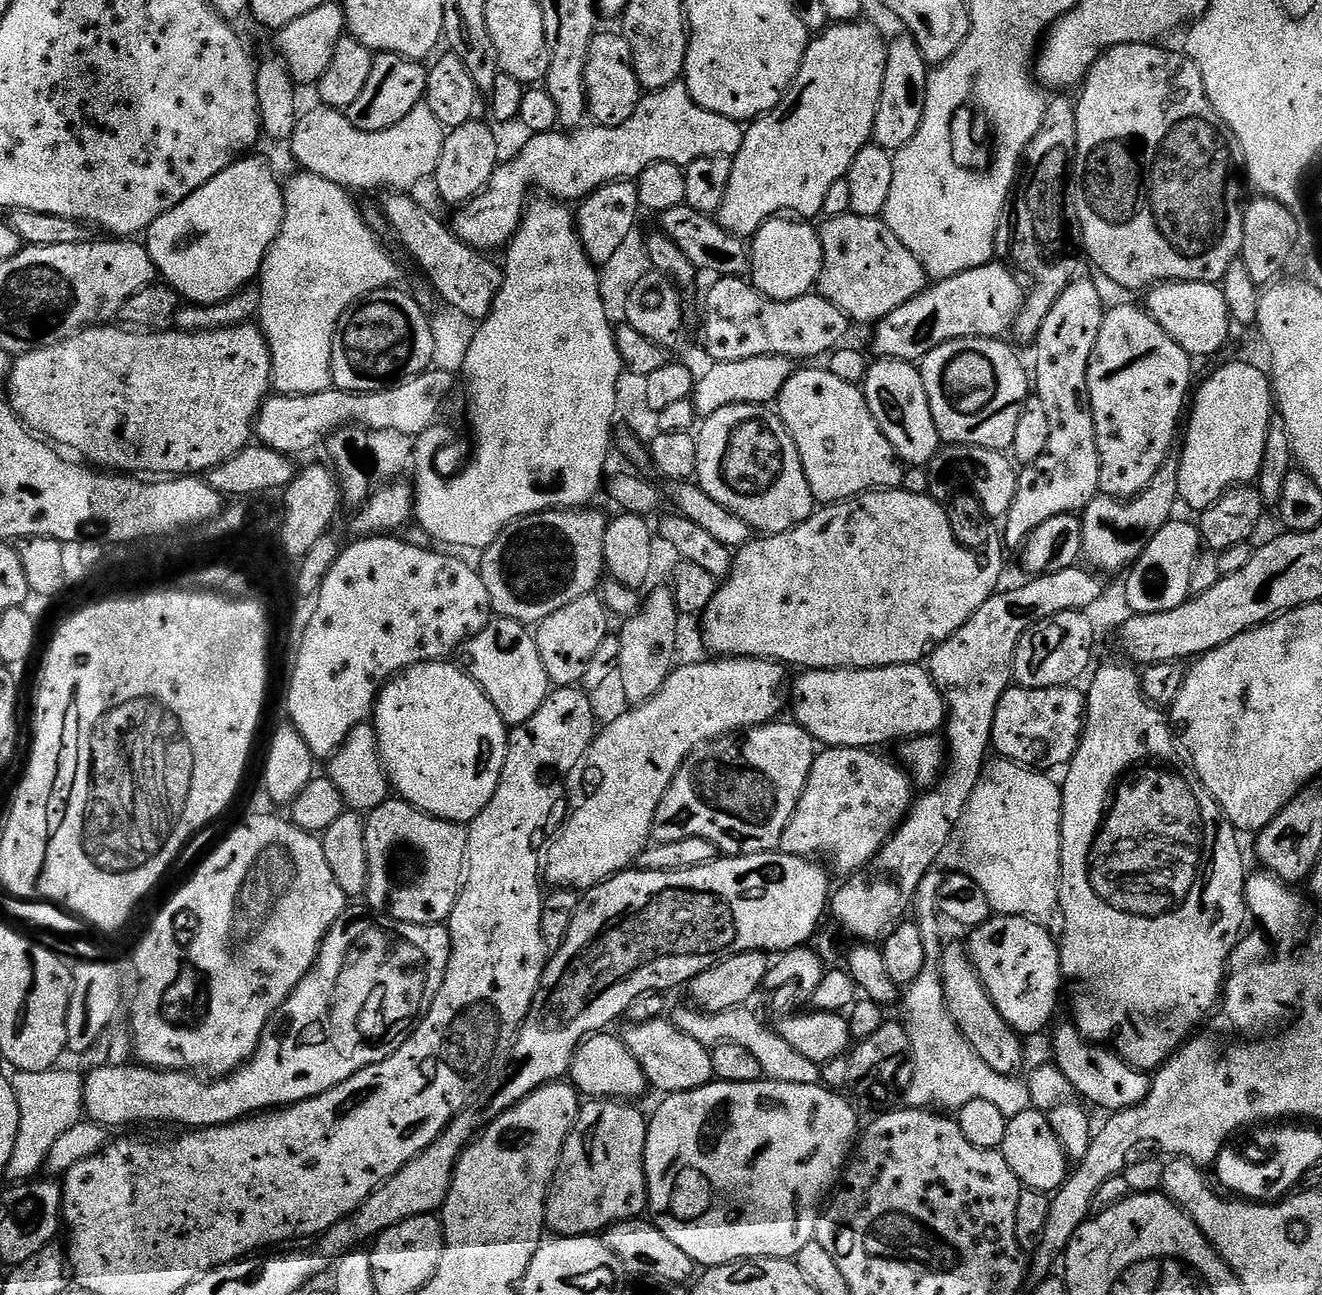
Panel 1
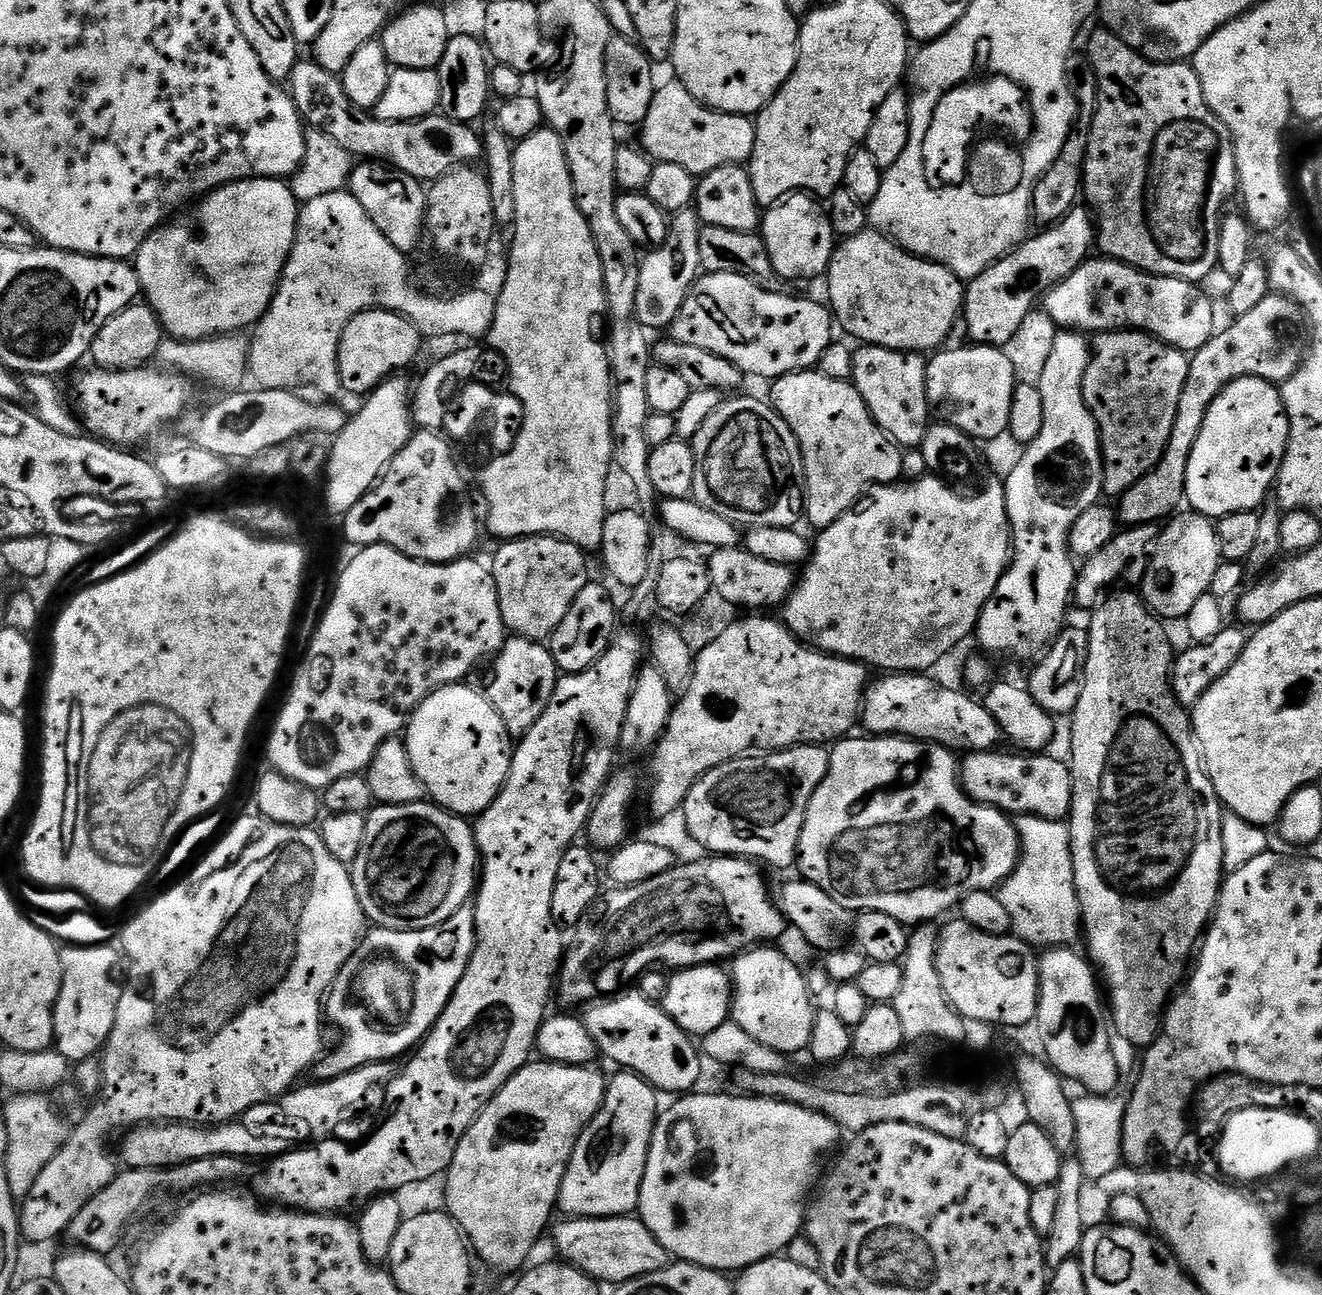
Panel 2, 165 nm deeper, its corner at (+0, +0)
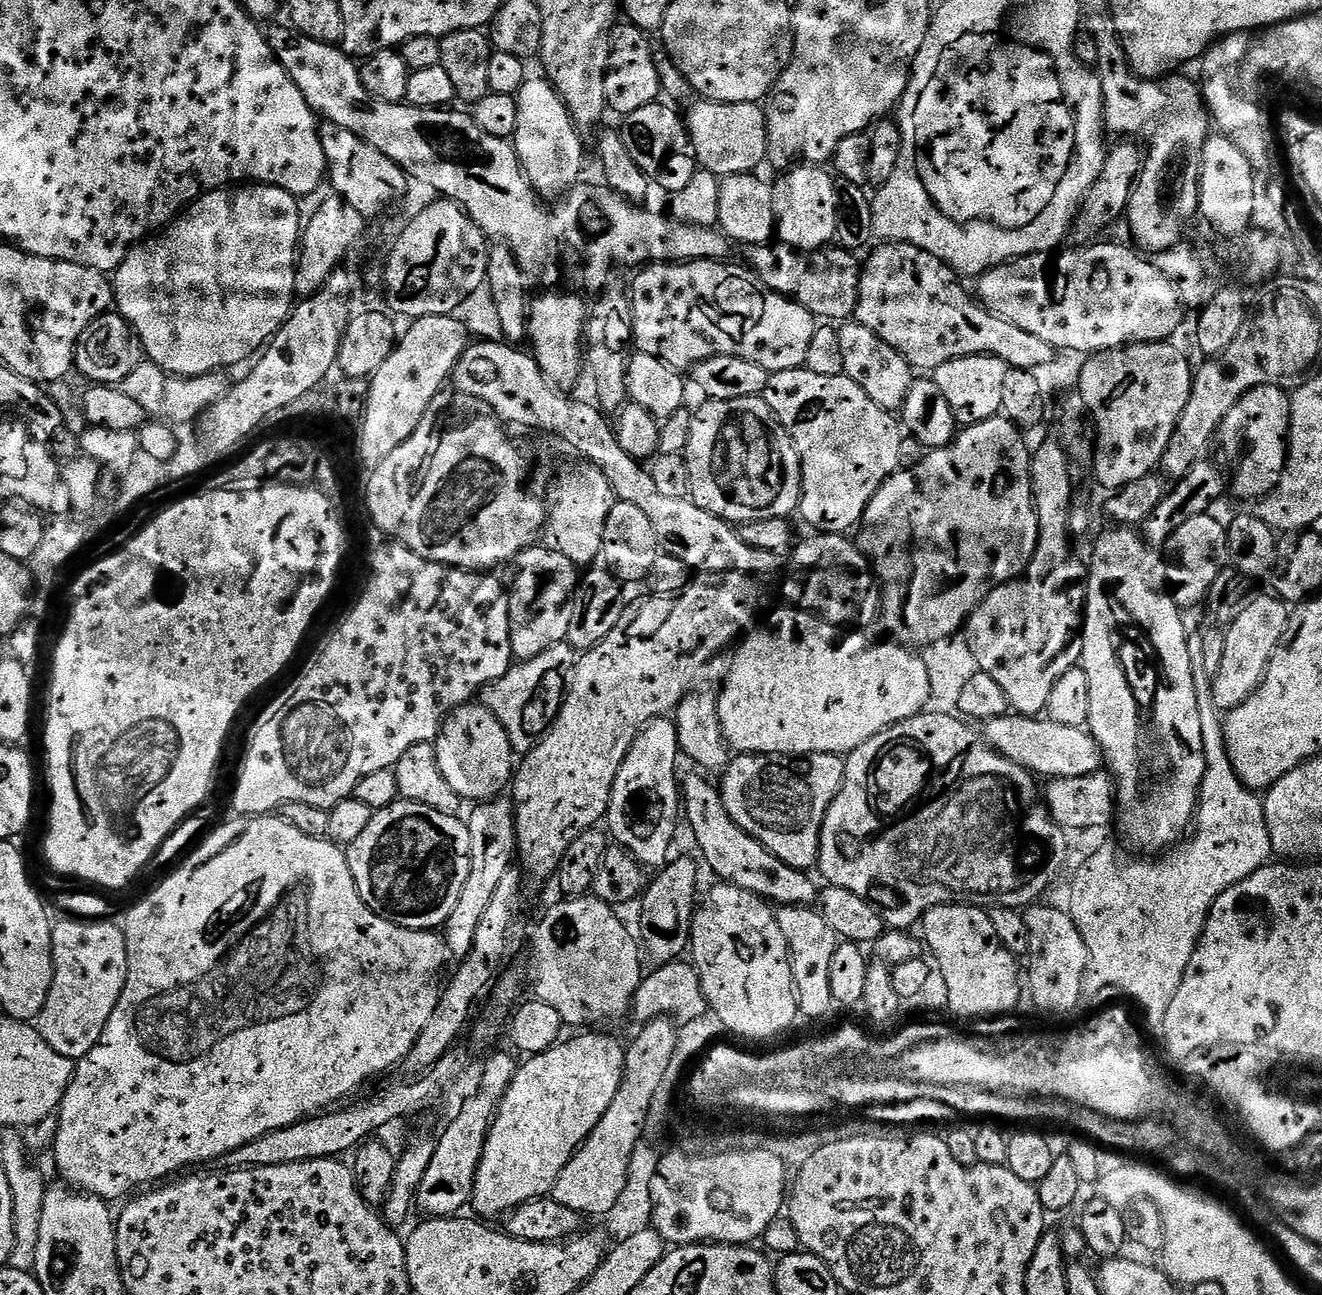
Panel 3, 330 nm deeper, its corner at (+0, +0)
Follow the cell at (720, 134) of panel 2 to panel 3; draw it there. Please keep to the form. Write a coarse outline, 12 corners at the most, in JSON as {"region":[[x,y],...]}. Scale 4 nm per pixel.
{"region":[[759,103],[687,109],[690,151],[723,178],[767,161]]}

